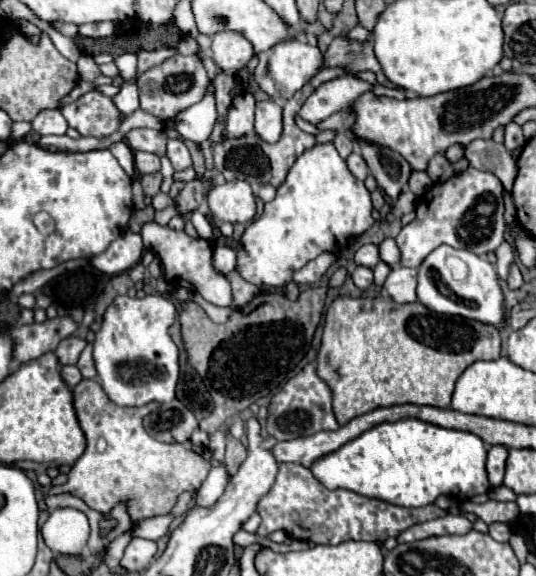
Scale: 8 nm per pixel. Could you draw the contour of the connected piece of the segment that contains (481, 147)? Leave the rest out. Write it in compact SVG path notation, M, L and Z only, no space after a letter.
M474 139L466 147L464 155L472 167L498 175L504 189L508 193L512 191L514 179L518 175L518 165L516 165L516 159L504 149L504 145L500 145L492 139L488 139L488 141L486 139Z

